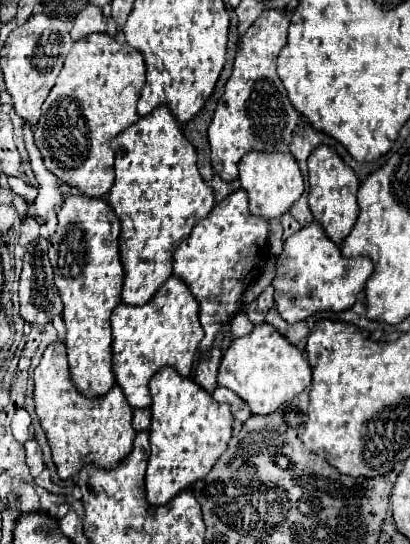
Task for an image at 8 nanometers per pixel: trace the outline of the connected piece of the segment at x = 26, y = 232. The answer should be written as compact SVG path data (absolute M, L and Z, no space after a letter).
M25 217L21 221L21 235L19 235L19 245L29 245L39 237L39 223L33 217Z

